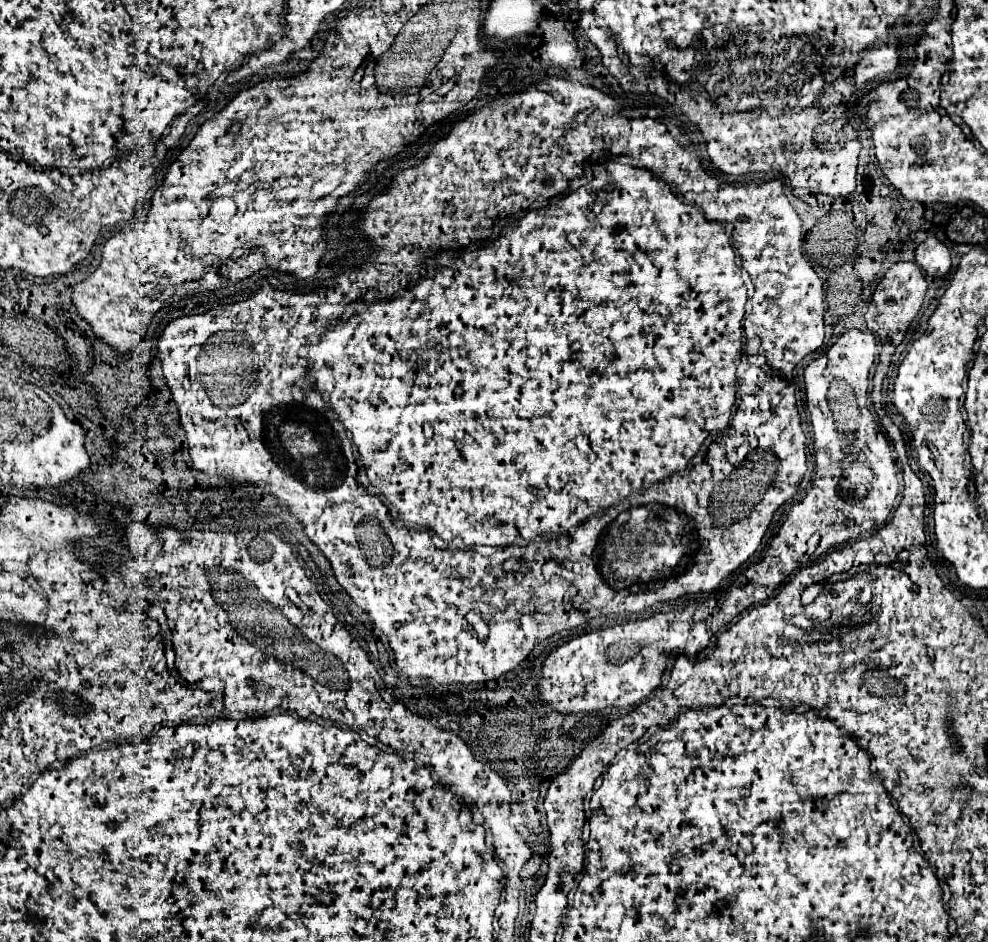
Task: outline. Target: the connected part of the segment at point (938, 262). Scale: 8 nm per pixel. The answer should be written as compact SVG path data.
M928 236L916 246L916 264L928 276L944 276L950 270L950 252L934 236Z

